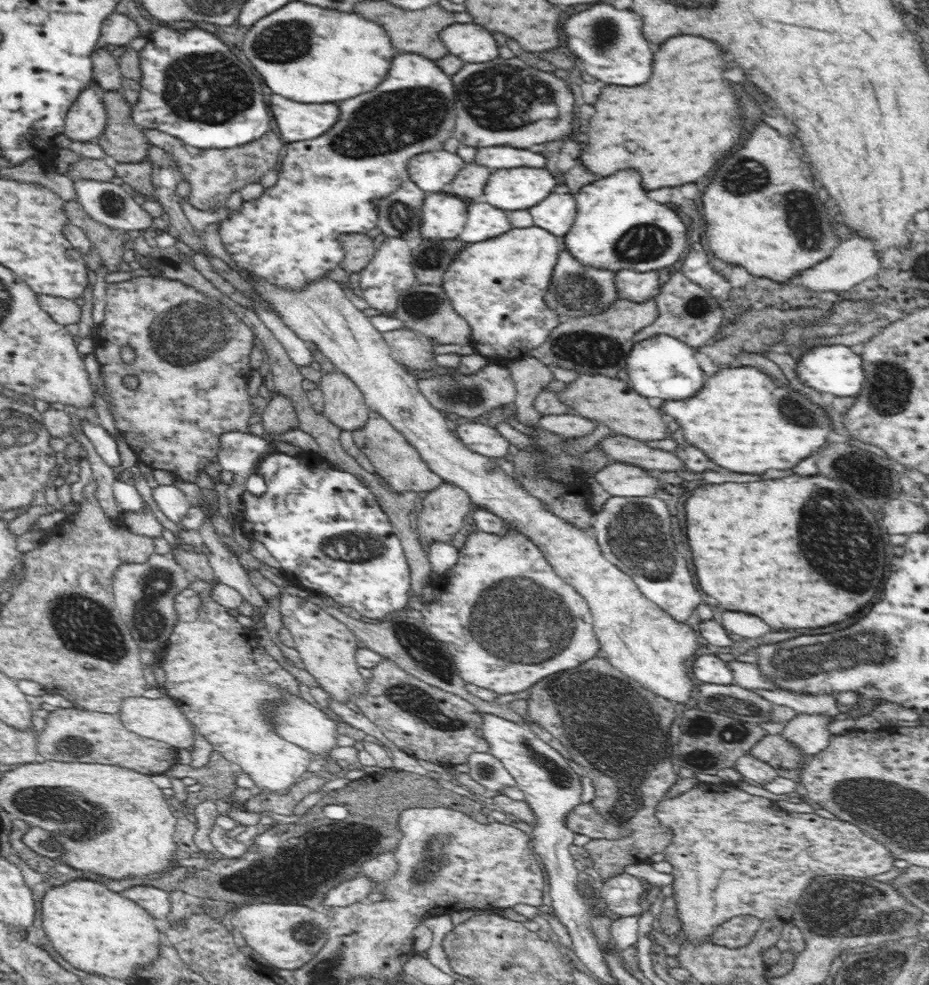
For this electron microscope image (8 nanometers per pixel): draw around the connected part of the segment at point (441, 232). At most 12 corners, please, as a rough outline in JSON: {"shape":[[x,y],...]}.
{"shape":[[427,194],[420,238],[446,240],[466,224],[468,202]]}

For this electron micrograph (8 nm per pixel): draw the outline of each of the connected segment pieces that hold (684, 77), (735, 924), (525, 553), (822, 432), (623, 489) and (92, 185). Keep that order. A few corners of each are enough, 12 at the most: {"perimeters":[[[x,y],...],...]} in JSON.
{"perimeters":[[[672,36],[638,88],[606,86],[590,172],[696,182],[742,140],[726,52]],[[734,917],[710,936],[714,945],[742,948],[760,929],[760,919]],[[507,524],[423,620],[465,683],[516,694],[600,654],[585,600]],[[721,365],[662,404],[684,438],[740,474],[794,468],[827,411],[766,372]],[[610,462],[594,477],[612,497],[654,497],[658,480]],[[74,179],[96,221],[151,231],[152,216],[121,182]]]}

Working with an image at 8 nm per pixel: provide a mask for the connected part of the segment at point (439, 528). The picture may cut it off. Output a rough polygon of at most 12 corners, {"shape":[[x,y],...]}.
{"shape":[[443,481],[428,491],[416,528],[424,549],[450,544],[473,509],[470,495]]}

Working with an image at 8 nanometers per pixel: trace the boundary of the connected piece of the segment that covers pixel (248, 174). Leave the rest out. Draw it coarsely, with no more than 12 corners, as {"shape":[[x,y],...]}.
{"shape":[[158,129],[152,145],[176,160],[190,204],[212,212],[278,169],[270,131],[248,146],[190,147]]}

